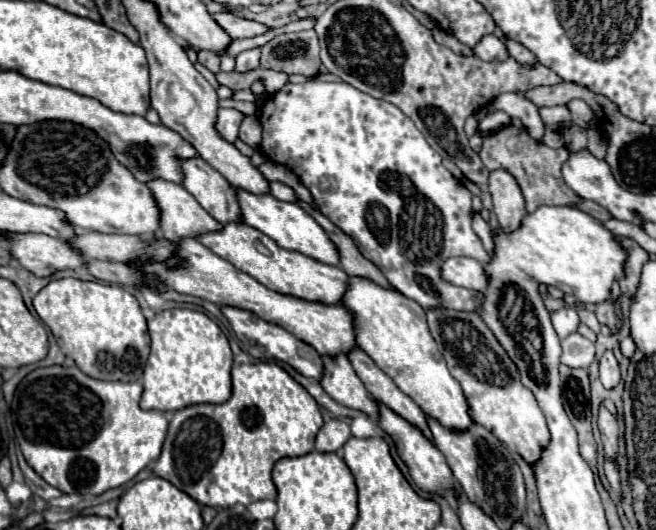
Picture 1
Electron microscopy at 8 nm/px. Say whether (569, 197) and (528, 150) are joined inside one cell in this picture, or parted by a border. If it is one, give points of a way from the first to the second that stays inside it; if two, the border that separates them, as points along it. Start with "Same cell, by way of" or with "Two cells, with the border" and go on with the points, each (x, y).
Same cell, by way of (565, 198)

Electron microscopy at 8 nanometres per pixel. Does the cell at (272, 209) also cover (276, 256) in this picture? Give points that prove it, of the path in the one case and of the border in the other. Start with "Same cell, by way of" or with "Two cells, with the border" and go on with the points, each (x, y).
Two cells, with the border (243, 222), (273, 239), (282, 249), (302, 253), (302, 255), (316, 259), (316, 261), (326, 265), (339, 266)

